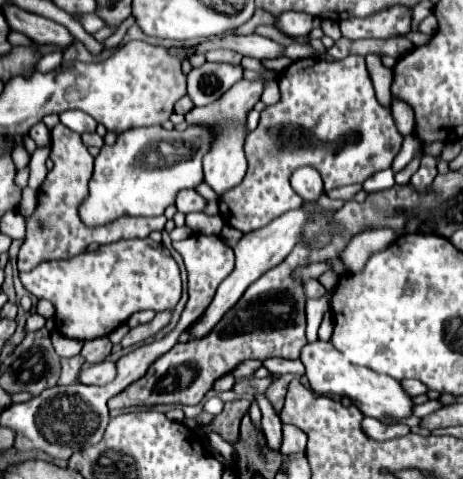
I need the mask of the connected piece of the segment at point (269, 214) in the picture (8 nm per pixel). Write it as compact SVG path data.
M349 55L341 61L319 61L319 59L293 61L279 75L279 91L281 99L275 105L269 105L261 111L261 121L257 129L251 131L245 139L245 157L249 163L245 179L237 187L229 189L219 203L221 217L225 219L225 223L243 233L265 227L279 215L291 209L299 209L301 199L289 185L289 177L295 167L301 165L317 167L325 183L325 191L331 191L343 185L363 183L375 171L391 167L403 143L403 135L395 125L391 109L383 107L375 97L373 83L365 67L365 57L361 55Z

